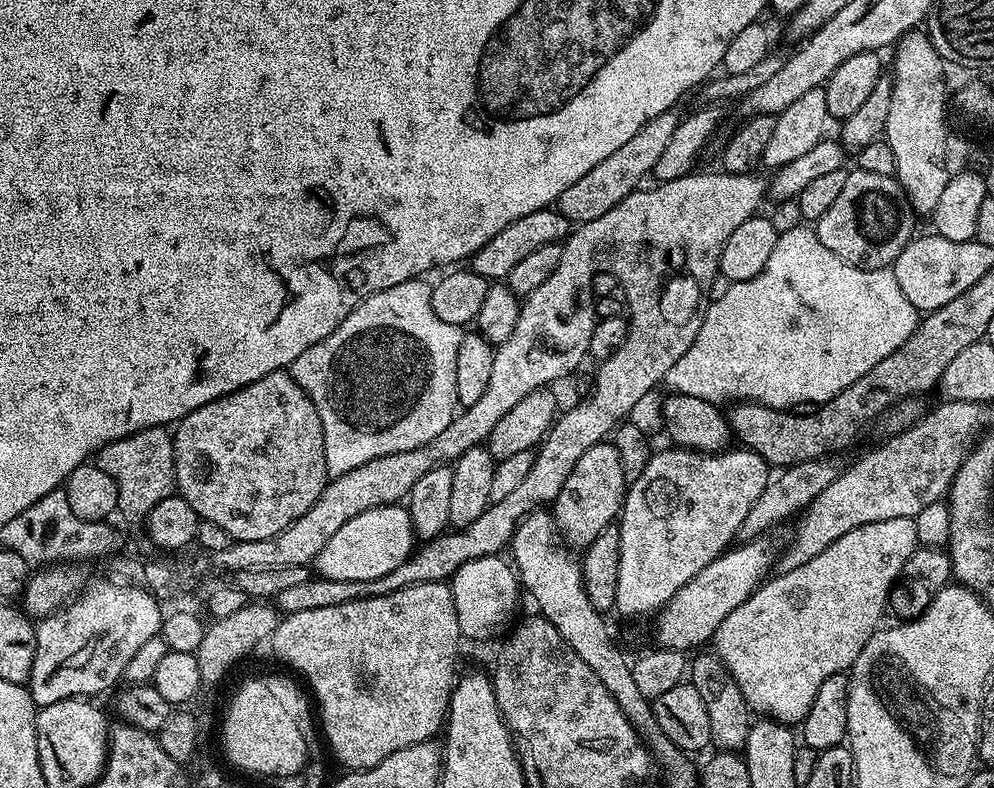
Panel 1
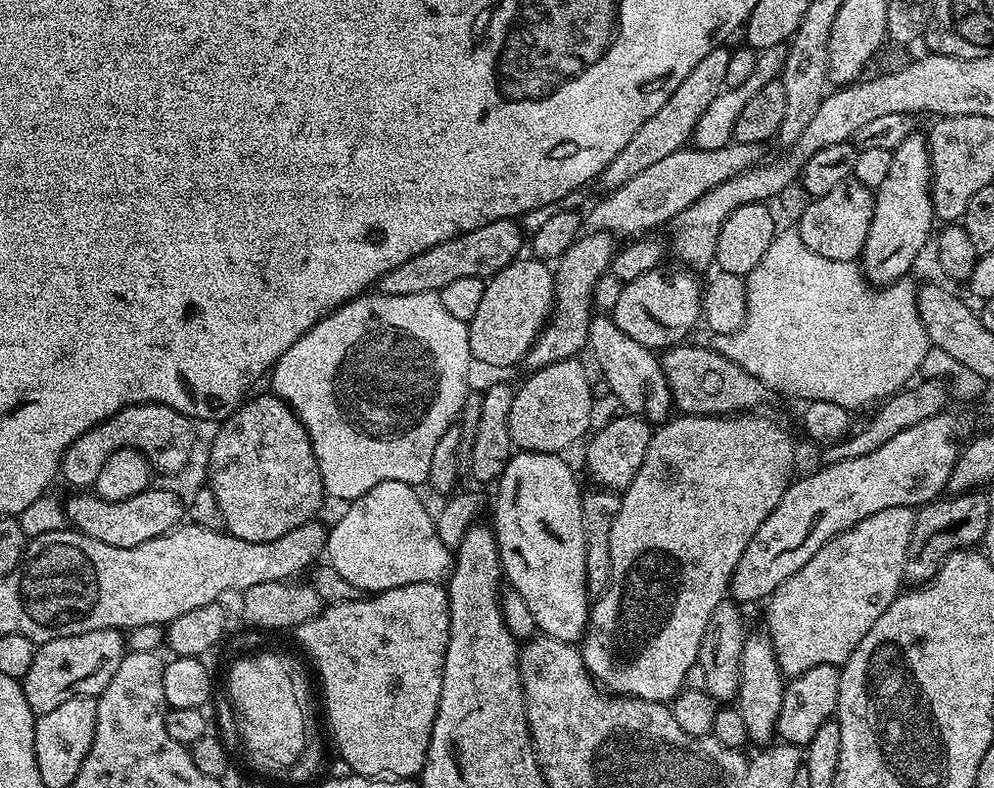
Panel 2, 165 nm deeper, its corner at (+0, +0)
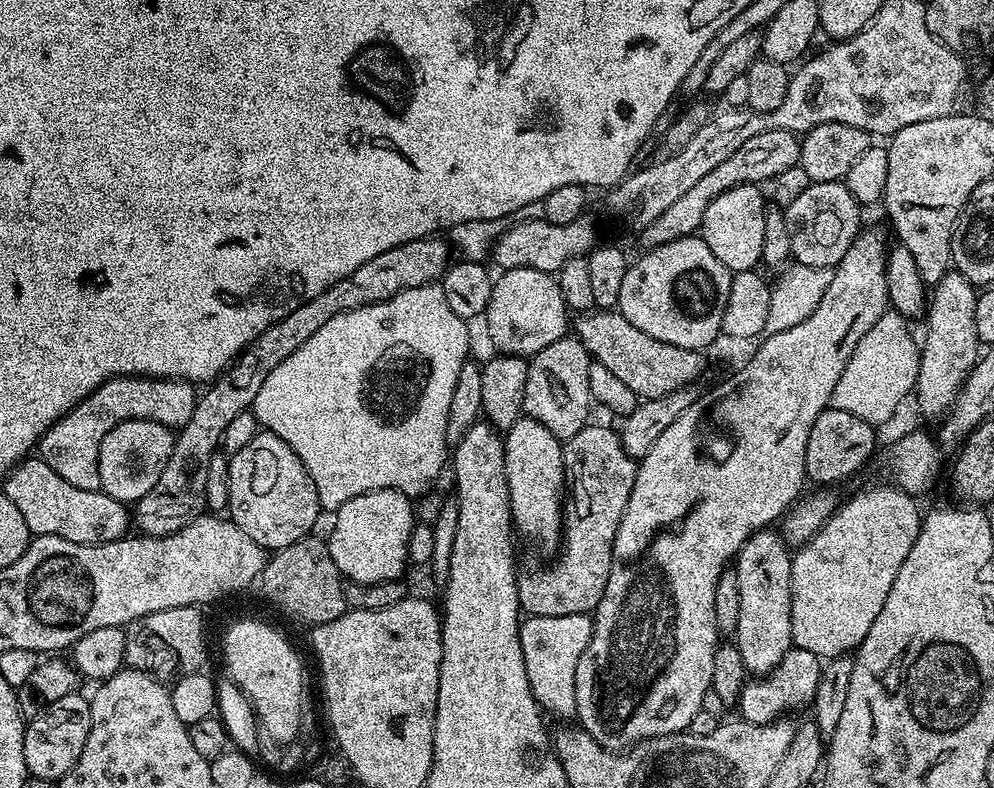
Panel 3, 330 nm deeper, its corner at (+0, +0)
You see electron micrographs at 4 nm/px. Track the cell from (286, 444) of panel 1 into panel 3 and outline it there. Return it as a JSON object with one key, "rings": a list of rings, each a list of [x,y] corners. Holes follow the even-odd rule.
{"rings":[[[260,430],[257,433],[257,436],[250,437],[236,453],[231,453],[228,462],[230,466],[230,502],[228,503],[226,512],[232,523],[240,527],[245,534],[250,534],[250,538],[254,542],[258,542],[258,546],[262,546],[265,550],[279,550],[290,546],[294,542],[298,542],[303,536],[309,535],[315,529],[312,527],[315,526],[316,519],[322,515],[322,509],[318,502],[318,490],[314,486],[314,482],[310,478],[306,466],[302,466],[302,458],[298,458],[298,454],[294,454],[294,450],[290,450],[290,446],[286,446],[286,442],[282,442],[282,438],[278,438],[273,432]]]}

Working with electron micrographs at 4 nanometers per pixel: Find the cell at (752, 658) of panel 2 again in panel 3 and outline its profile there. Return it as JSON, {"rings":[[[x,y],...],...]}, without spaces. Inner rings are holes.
{"rings":[[[765,530],[755,532],[742,546],[742,550],[737,554],[734,561],[734,567],[738,574],[738,594],[742,594],[742,603],[738,605],[738,626],[734,633],[734,643],[736,649],[742,654],[745,673],[751,674],[756,678],[766,676],[769,672],[776,669],[778,662],[782,662],[784,655],[794,646],[792,642],[792,558],[793,553],[790,551],[789,545],[785,544],[783,535],[776,530]]]}

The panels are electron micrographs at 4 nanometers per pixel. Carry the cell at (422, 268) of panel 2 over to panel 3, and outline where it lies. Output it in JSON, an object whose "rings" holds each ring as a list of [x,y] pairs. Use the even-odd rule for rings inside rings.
{"rings":[[[425,238],[394,246],[394,250],[386,250],[386,254],[378,254],[378,258],[362,262],[354,274],[334,282],[334,286],[322,290],[318,298],[310,298],[310,302],[298,306],[298,310],[290,310],[286,318],[262,330],[262,334],[247,344],[244,351],[203,389],[194,406],[194,414],[190,414],[190,422],[183,424],[175,433],[172,453],[166,462],[166,470],[162,470],[162,478],[154,482],[142,499],[135,501],[135,527],[137,524],[140,527],[137,529],[145,536],[165,536],[198,519],[206,508],[206,470],[210,470],[210,458],[217,455],[219,448],[216,447],[224,431],[244,411],[247,413],[251,409],[254,398],[258,398],[258,390],[262,390],[262,382],[270,378],[270,370],[274,370],[274,366],[282,366],[282,362],[286,362],[286,358],[290,358],[290,354],[294,354],[294,350],[298,350],[310,334],[315,334],[318,326],[326,326],[334,314],[377,304],[407,288],[439,281],[450,267],[449,245],[443,242],[440,238]]]}

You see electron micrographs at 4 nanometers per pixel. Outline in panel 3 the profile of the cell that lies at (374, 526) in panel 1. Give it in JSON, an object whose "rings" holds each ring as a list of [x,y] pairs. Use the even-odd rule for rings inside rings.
{"rings":[[[383,488],[366,494],[358,494],[350,498],[341,508],[335,509],[336,521],[332,524],[332,533],[326,536],[330,556],[334,558],[334,566],[338,566],[341,577],[354,584],[373,584],[387,580],[399,580],[409,567],[408,547],[414,523],[413,501],[399,488]]]}

